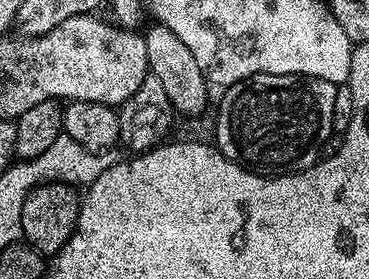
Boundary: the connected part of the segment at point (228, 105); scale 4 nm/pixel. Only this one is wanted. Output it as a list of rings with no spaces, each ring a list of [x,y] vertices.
[[[254,75],[226,88],[215,115],[214,146],[225,157],[259,175],[295,175],[318,163],[327,138],[333,133],[333,101],[336,84],[308,75]]]

